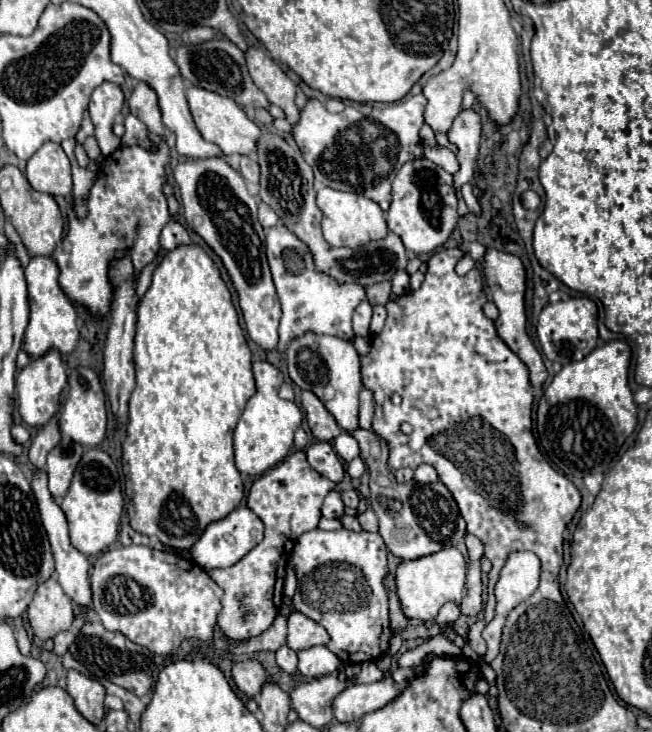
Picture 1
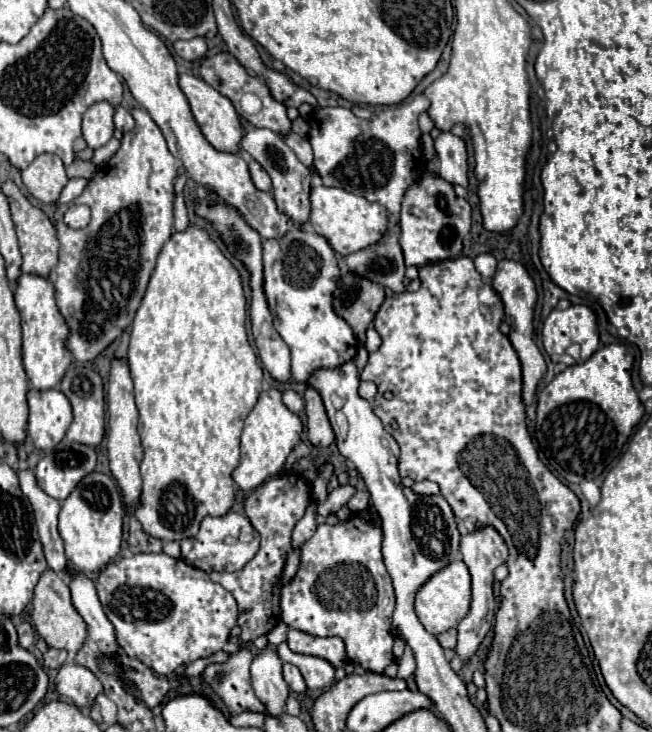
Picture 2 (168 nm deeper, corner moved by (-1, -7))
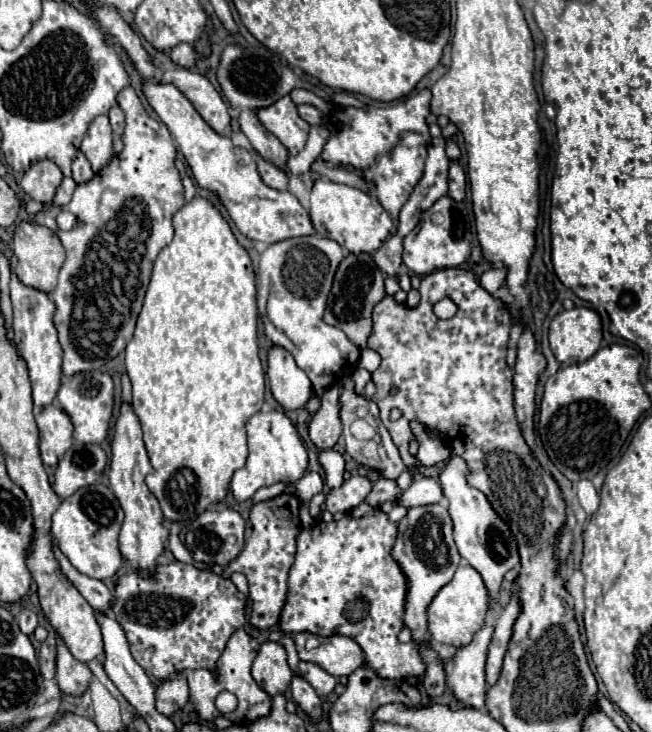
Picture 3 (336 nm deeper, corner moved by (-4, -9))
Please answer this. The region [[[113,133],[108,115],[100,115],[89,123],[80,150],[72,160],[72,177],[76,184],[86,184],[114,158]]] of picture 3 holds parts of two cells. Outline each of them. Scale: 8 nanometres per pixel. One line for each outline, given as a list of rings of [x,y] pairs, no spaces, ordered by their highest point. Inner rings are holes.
[[[100,115],[89,123],[80,150],[87,156],[93,172],[100,172],[114,158],[113,133],[108,115]]]
[[[81,150],[75,153],[75,157],[72,160],[72,177],[76,184],[86,184],[95,175],[92,170],[92,166],[89,163],[89,159]]]

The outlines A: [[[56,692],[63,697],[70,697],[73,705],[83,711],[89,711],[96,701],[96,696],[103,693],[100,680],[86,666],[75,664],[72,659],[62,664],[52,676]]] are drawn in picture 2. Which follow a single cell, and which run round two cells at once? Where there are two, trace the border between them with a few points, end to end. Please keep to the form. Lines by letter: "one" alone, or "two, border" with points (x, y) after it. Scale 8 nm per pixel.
A: one

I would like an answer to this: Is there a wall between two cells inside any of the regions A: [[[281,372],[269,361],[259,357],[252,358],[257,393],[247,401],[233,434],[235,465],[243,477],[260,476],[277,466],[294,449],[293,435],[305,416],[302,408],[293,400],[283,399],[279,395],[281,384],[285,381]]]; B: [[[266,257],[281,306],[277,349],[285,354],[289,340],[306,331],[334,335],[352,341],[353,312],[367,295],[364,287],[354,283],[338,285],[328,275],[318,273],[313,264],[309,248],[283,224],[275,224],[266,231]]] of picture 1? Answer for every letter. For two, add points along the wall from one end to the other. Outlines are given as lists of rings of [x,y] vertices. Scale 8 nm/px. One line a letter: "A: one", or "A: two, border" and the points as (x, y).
A: one
B: one

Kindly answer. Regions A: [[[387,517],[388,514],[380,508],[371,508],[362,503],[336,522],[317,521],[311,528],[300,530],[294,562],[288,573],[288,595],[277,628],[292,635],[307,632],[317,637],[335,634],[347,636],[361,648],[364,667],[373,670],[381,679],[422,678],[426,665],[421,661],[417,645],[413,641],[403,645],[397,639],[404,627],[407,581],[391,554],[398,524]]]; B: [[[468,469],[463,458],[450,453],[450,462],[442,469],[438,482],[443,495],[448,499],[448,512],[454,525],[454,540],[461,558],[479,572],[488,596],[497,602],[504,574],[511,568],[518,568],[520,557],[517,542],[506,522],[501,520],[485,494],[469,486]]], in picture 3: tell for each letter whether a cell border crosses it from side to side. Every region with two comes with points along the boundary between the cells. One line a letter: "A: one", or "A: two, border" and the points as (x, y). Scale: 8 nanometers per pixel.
A: one
B: one

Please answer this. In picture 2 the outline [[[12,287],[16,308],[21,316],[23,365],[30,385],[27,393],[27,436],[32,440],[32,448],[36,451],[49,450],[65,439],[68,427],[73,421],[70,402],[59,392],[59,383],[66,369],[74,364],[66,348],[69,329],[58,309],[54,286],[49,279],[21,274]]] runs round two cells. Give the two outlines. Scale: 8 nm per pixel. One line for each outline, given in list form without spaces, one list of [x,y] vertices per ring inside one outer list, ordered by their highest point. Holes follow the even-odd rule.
[[[21,274],[12,287],[16,308],[21,316],[23,365],[29,385],[40,391],[59,389],[66,369],[74,361],[66,348],[69,329],[56,304],[54,286],[49,279]]]
[[[30,386],[27,403],[27,436],[32,440],[32,448],[44,451],[58,446],[73,421],[68,398],[59,389],[40,391]]]

